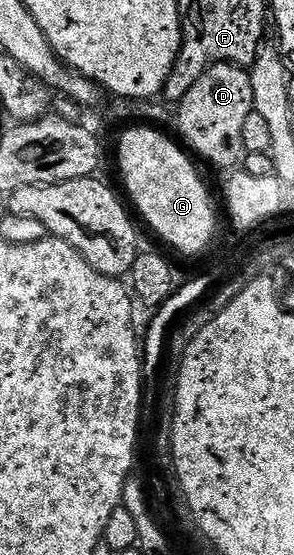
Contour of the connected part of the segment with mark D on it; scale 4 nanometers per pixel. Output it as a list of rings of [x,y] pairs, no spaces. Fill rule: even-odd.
[[[233,64],[213,65],[177,102],[178,136],[192,154],[200,153],[209,164],[216,165],[219,169],[234,170],[238,166],[235,164],[245,157],[242,132],[245,119],[254,110],[253,84],[250,79],[250,72],[246,68]]]

